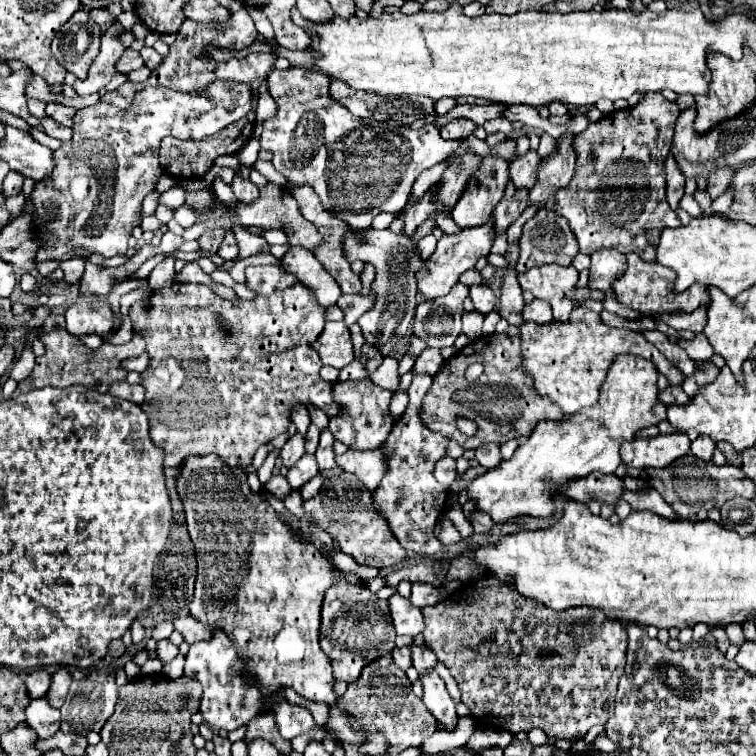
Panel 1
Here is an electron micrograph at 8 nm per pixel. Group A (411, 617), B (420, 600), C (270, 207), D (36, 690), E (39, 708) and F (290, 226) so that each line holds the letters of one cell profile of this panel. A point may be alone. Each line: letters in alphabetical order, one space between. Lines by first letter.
A
B
C F
D
E

